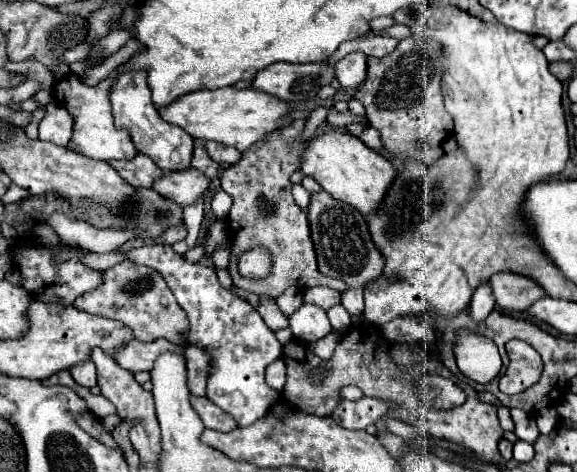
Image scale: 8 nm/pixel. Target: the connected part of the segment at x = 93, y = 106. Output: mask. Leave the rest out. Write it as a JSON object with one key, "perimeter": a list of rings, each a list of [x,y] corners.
{"perimeter":[[[115,70],[111,76],[101,80],[95,86],[85,86],[83,82],[71,82],[71,74],[61,78],[53,86],[53,98],[59,100],[59,104],[73,116],[73,136],[69,140],[69,150],[93,158],[93,160],[129,160],[137,154],[131,136],[127,130],[117,130],[113,124],[113,114],[111,114],[111,102],[109,102],[109,92],[115,84],[115,76],[121,70]]]}

